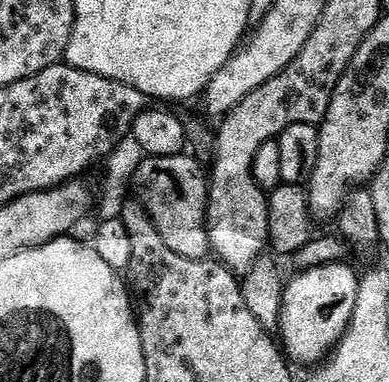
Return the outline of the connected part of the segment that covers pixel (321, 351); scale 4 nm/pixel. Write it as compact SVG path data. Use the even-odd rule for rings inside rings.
M334 262L318 266L312 270L296 273L292 282L286 283L283 292L283 311L277 316L279 330L283 333L281 346L286 357L292 363L300 362L303 366L311 366L314 362L322 363L342 341L353 320L353 310L357 308L357 292L359 291L360 275L354 274L343 262Z

